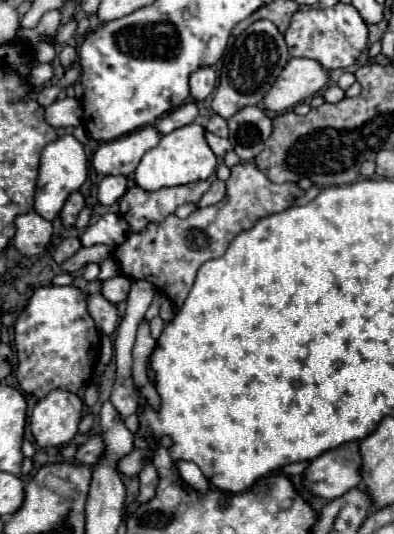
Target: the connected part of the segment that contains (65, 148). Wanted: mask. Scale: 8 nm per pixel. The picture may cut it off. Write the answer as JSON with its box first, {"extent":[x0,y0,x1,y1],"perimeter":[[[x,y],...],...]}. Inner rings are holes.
{"extent":[35,135,87,221],"perimeter":[[[61,135],[57,137],[57,141],[51,141],[41,151],[41,165],[39,165],[39,179],[37,179],[37,193],[35,193],[35,213],[45,217],[47,221],[53,221],[61,213],[65,199],[73,191],[77,191],[85,179],[87,179],[87,157],[83,145],[73,135]]]}

